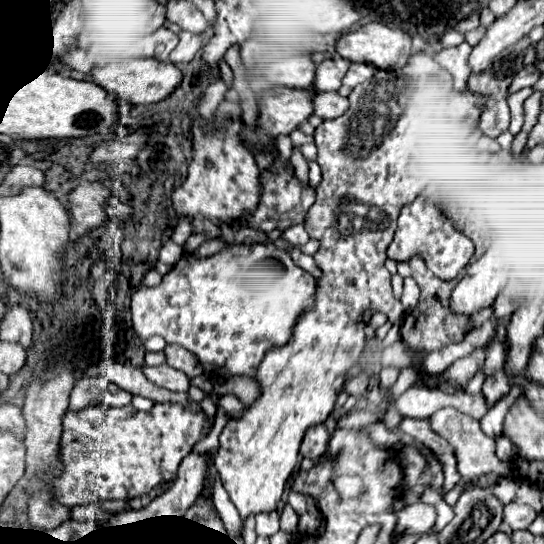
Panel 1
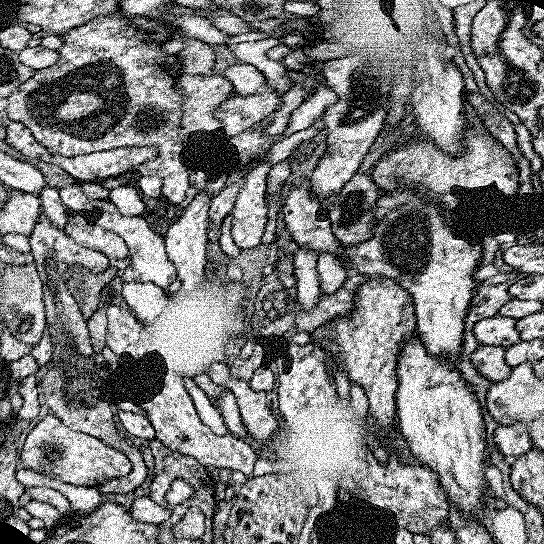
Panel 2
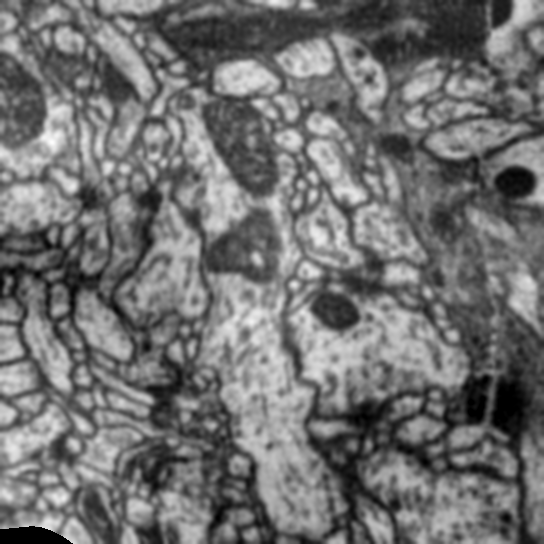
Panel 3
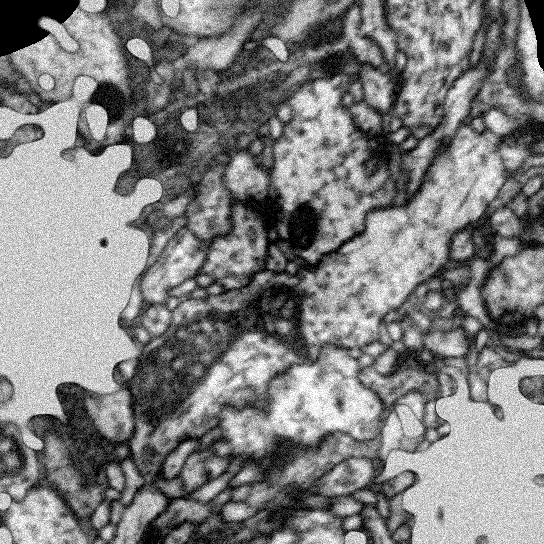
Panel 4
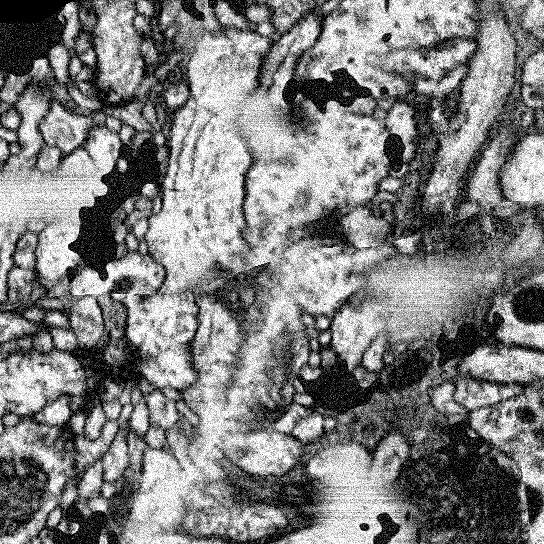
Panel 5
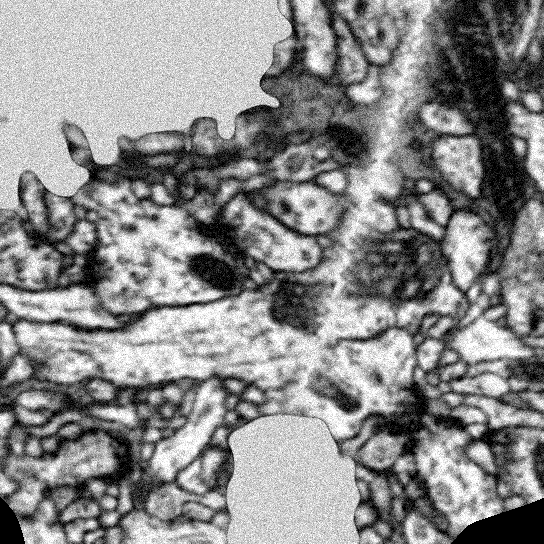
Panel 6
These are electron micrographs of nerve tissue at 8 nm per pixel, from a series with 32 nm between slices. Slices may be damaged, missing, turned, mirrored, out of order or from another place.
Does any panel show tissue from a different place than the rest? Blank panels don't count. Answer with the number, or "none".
2

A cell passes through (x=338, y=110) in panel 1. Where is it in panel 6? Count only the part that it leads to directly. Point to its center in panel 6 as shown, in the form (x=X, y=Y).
(x=380, y=216)

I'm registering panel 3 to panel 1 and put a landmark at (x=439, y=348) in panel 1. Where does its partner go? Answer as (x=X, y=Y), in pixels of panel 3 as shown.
(x=139, y=387)

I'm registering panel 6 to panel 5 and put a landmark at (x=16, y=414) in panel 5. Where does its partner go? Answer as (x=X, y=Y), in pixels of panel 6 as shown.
(x=495, y=490)

